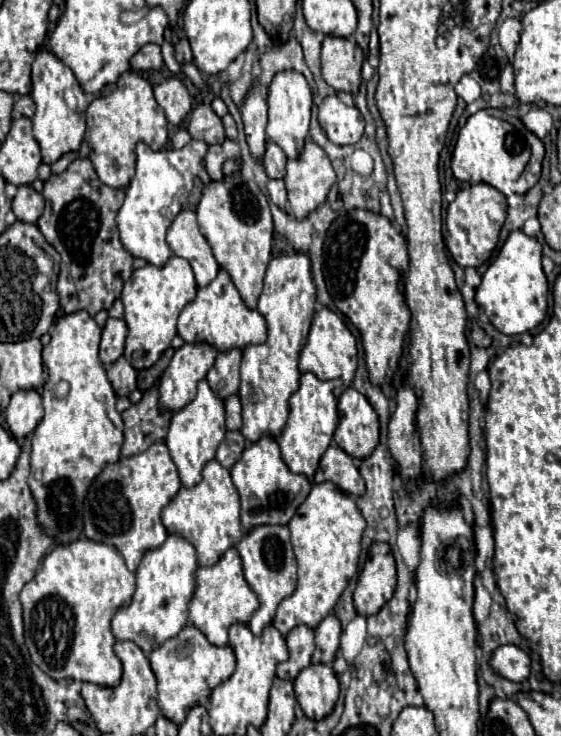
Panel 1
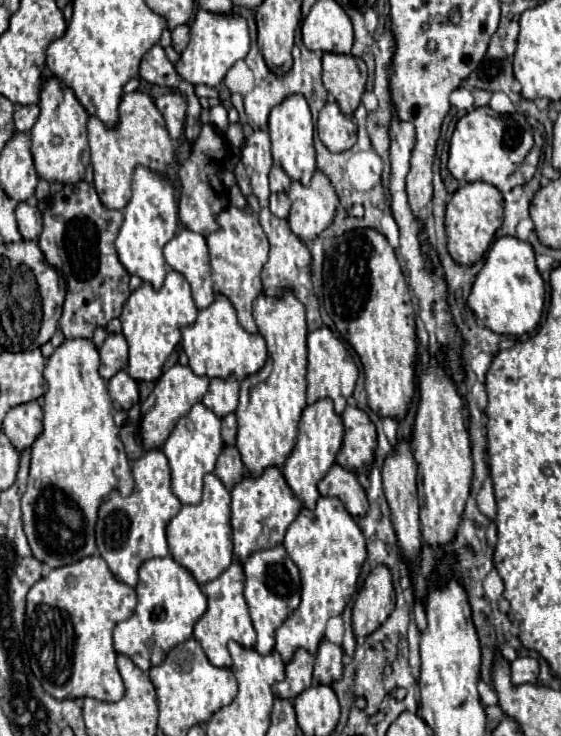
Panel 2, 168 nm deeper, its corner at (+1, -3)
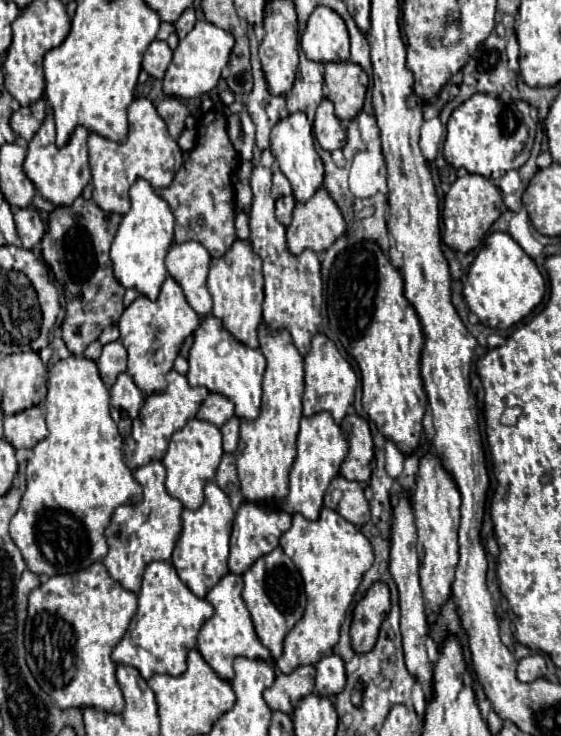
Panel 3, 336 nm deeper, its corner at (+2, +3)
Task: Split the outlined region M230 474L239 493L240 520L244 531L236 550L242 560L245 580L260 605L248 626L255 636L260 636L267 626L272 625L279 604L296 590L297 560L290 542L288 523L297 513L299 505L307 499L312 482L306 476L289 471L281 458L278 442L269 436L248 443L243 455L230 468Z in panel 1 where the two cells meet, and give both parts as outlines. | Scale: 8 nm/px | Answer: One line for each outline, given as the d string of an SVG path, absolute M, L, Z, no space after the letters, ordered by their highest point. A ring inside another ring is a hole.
M269 436L248 443L243 455L230 468L230 474L236 492L239 493L240 520L244 533L257 526L288 525L312 488L312 482L306 476L289 471L281 458L278 442Z
M264 525L244 533L236 544L244 577L251 591L259 600L259 608L253 613L248 626L255 636L260 636L267 626L272 625L279 604L295 592L297 587L297 560L290 542L288 525Z

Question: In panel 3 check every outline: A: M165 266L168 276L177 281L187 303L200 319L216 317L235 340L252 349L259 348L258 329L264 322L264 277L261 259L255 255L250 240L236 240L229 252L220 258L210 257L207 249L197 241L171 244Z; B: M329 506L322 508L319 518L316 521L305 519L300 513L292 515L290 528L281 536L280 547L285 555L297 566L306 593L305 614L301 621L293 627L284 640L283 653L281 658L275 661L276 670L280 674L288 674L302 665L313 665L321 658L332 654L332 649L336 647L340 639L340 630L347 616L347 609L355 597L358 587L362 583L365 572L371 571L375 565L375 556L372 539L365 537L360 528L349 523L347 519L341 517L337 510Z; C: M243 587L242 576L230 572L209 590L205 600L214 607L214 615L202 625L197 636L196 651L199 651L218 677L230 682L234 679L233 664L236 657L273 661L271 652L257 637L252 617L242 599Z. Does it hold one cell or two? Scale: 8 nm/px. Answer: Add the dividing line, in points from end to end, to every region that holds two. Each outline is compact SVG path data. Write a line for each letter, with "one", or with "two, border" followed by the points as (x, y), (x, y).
A: two, border (212, 258), (206, 276), (206, 286), (211, 297), (210, 315)
B: one
C: one

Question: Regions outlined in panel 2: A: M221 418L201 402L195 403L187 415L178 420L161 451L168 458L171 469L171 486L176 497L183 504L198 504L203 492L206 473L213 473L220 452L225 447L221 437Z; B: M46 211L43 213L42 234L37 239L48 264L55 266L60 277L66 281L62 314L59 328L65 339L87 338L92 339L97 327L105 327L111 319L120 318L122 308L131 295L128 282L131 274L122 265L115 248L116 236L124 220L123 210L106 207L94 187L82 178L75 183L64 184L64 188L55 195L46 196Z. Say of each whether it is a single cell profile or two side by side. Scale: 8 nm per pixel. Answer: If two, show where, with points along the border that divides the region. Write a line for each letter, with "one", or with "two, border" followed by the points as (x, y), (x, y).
A: one
B: one

